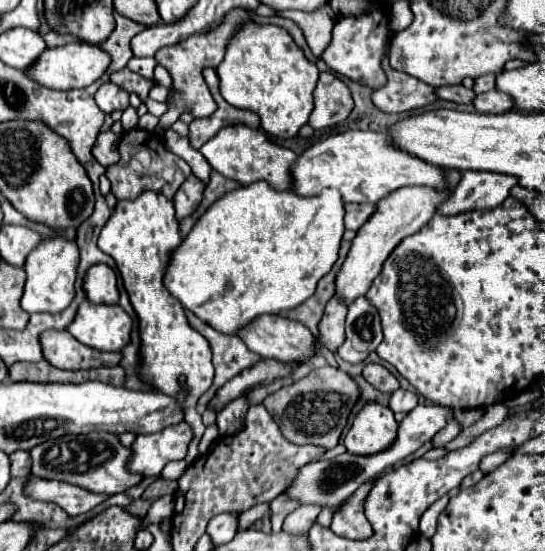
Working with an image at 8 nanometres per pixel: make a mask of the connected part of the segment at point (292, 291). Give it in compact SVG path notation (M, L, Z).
M267 182L239 186L215 200L183 242L171 250L163 280L165 288L215 330L235 334L261 314L291 310L313 296L319 278L337 262L343 238L343 214L341 196L333 188L325 188L317 196L299 196L291 190L273 190Z

